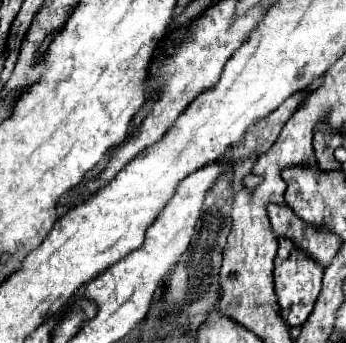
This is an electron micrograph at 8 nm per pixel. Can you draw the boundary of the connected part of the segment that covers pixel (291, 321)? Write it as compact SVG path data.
M278 239L278 243L280 243L280 247L278 247L278 255L276 255L274 289L276 289L276 297L278 297L278 305L280 305L280 317L290 327L302 327L318 299L324 269L320 265L316 265L316 261L310 261L310 257L306 257L306 253L300 253L300 249L296 249L296 245L292 245L292 241Z

